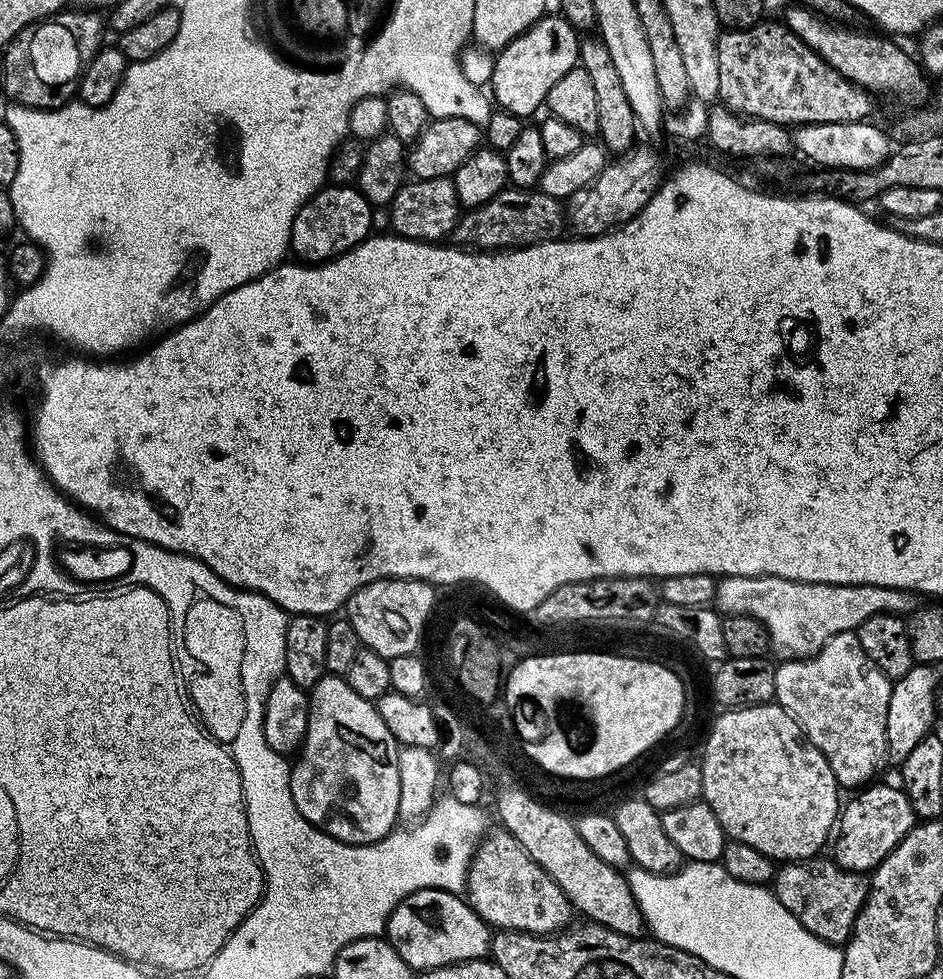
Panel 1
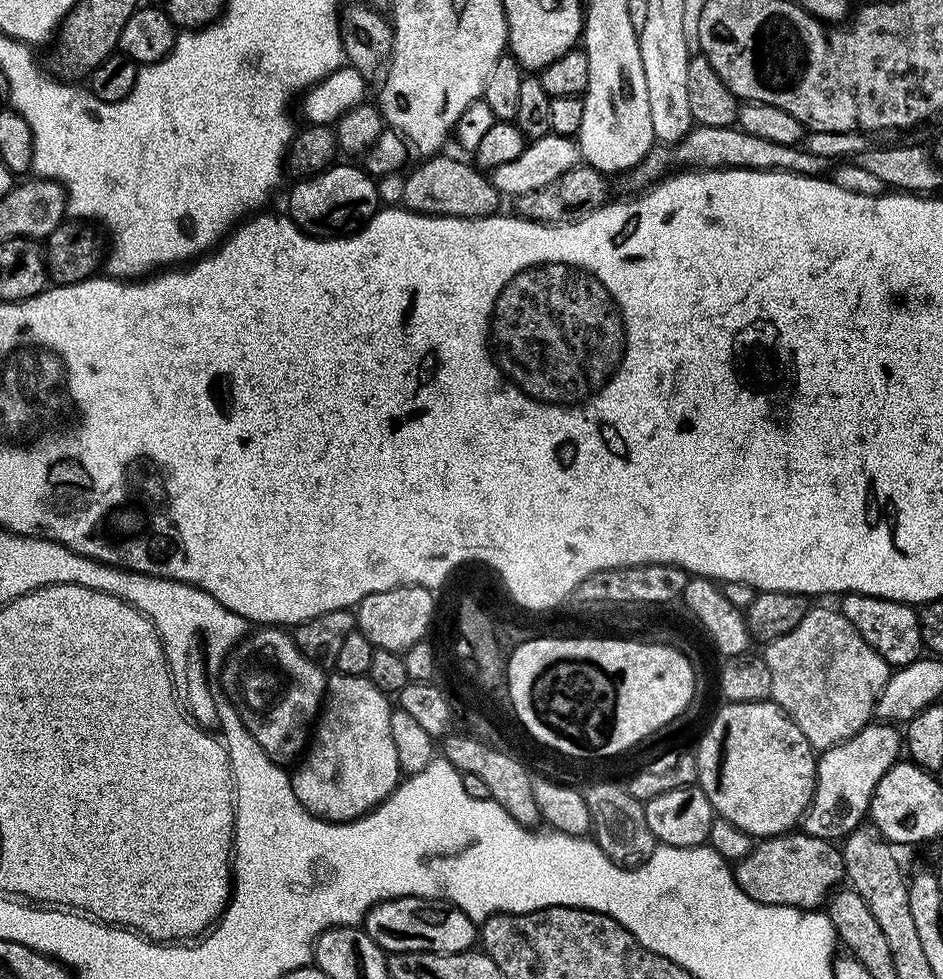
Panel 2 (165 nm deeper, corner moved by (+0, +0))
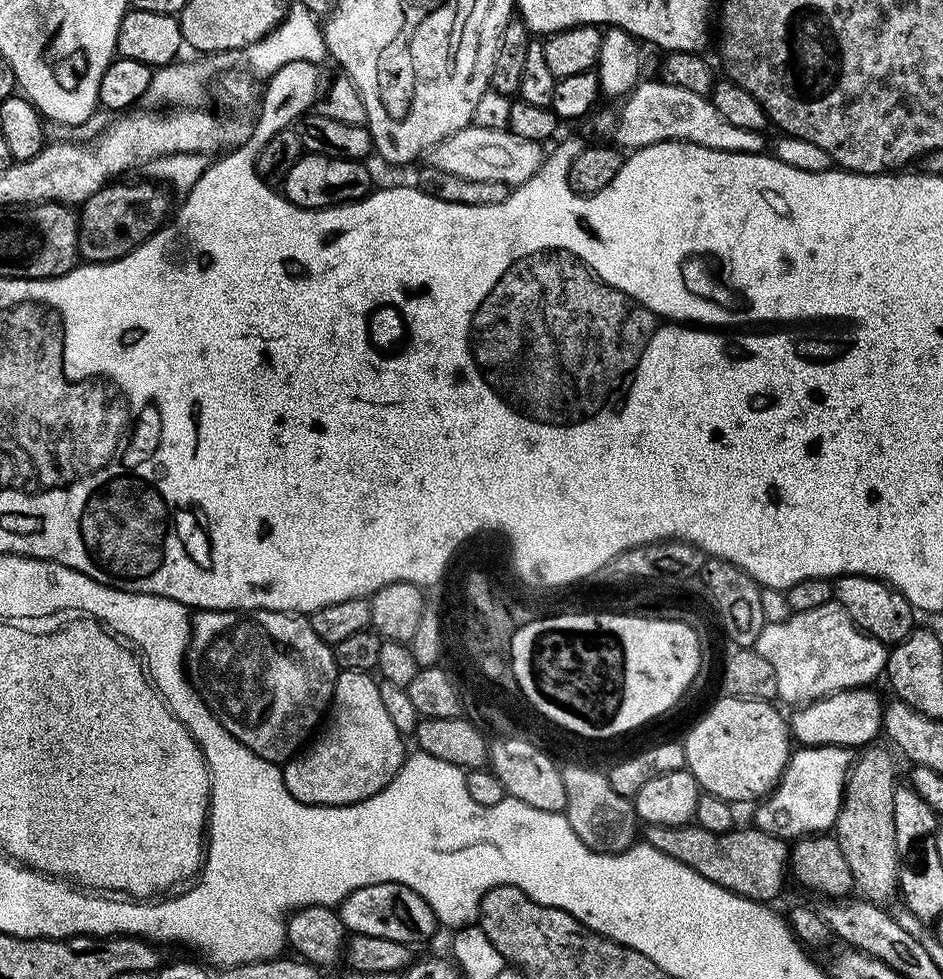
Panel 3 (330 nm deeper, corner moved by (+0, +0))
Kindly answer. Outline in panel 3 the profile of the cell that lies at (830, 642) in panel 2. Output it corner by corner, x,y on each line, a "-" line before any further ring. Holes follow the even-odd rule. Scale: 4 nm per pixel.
835,602
792,614
784,621
765,623
754,647
770,662
778,678
779,699
791,706
812,704
847,688
871,685
871,680
881,679
889,654
885,645
862,631

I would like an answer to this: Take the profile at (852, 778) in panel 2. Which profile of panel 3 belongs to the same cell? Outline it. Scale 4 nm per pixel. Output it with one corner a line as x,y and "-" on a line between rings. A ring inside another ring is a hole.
842,746
797,747
789,756
776,787
755,805
755,827
789,842
802,836
831,833
844,801
844,787
853,759
853,749

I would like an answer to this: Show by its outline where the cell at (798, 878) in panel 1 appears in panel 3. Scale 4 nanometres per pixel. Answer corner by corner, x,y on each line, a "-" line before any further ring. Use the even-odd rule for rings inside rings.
695,823
683,824
677,828
648,826
643,829
642,836
650,846
654,846
654,850
662,850
662,854
690,866
690,870
702,874
702,878
744,896
747,900
772,902
768,900
774,899
783,890
784,876
786,880
790,868
789,841
766,834
755,826
742,828
710,834
710,830
702,830

